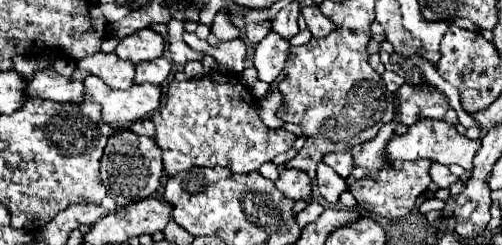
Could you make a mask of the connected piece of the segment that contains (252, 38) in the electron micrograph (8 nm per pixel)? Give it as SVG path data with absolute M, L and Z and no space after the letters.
M266 21L266 23L248 23L248 25L244 27L244 31L246 31L248 43L260 43L260 41L268 35L270 23L268 23L268 21Z

